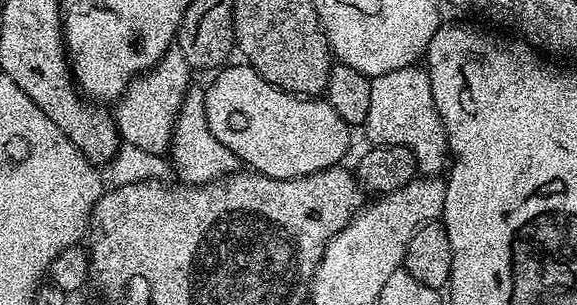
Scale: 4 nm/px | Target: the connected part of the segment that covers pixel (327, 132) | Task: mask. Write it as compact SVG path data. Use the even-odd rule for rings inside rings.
M227 64L214 75L211 87L206 87L203 103L205 116L209 120L209 130L233 156L238 158L244 167L250 168L256 174L264 174L277 180L290 178L307 178L330 166L338 166L344 160L347 149L351 146L352 127L347 125L331 105L319 96L300 96L287 94L269 84L253 67L240 64Z

